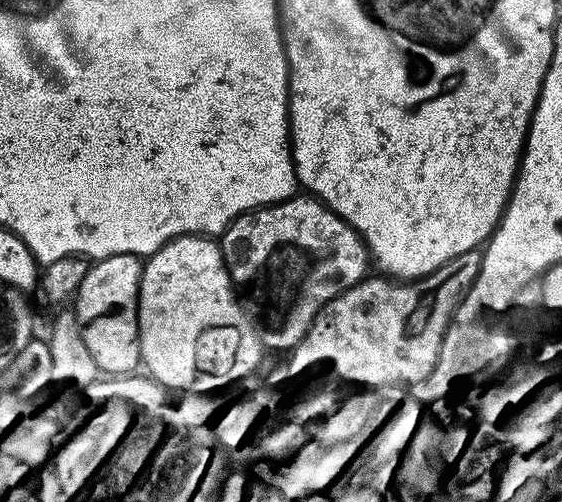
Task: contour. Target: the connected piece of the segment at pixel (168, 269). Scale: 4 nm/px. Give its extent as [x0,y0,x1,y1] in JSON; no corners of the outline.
[139,255,263,393]

